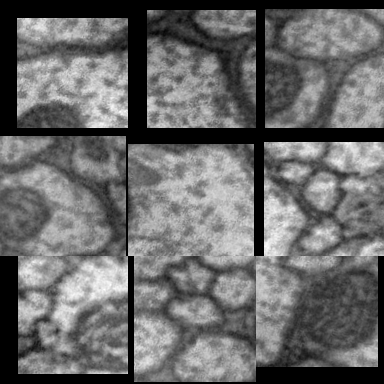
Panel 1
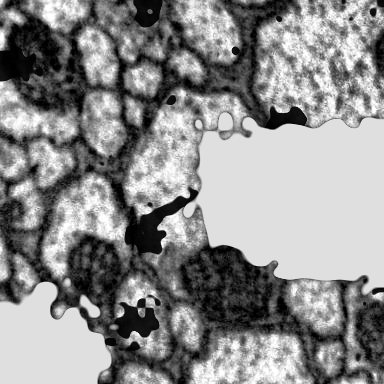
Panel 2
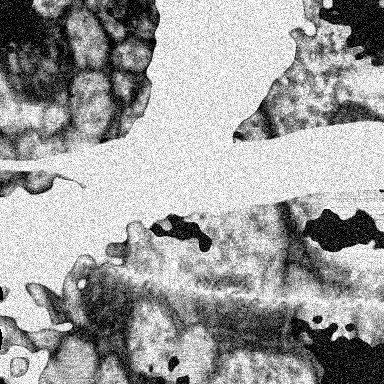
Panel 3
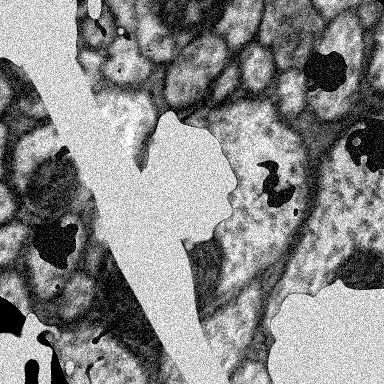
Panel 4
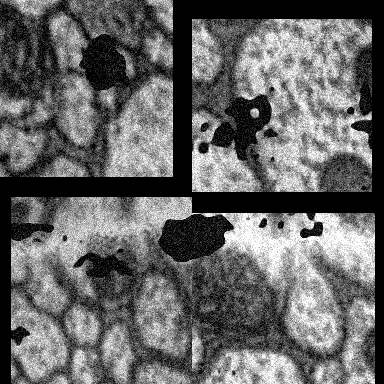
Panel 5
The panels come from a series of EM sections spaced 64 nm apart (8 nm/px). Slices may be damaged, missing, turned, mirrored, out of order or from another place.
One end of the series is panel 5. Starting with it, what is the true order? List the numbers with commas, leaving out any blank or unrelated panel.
5, 4, 3, 2, 1

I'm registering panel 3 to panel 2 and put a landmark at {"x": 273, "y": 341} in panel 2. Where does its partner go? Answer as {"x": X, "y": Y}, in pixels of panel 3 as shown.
{"x": 285, "y": 364}

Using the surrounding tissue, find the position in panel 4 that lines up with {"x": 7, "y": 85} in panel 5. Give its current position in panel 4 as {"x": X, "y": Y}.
{"x": 160, "y": 7}

